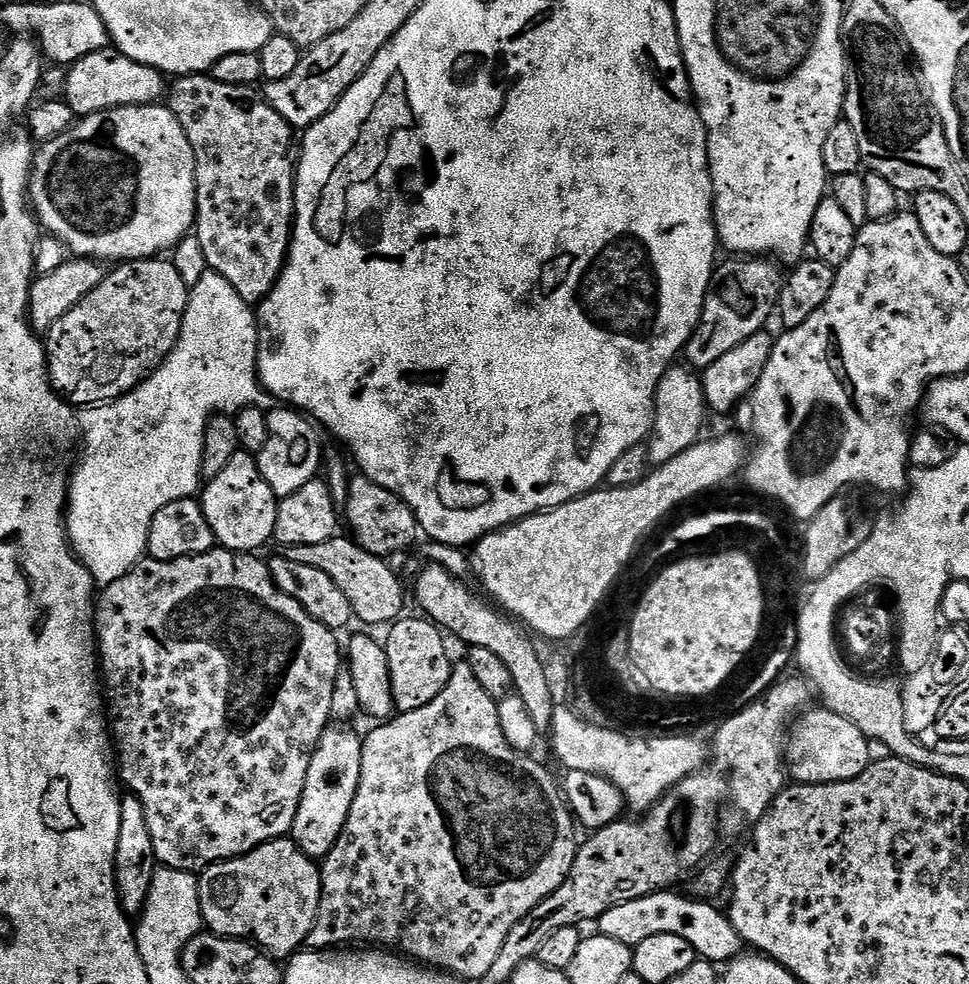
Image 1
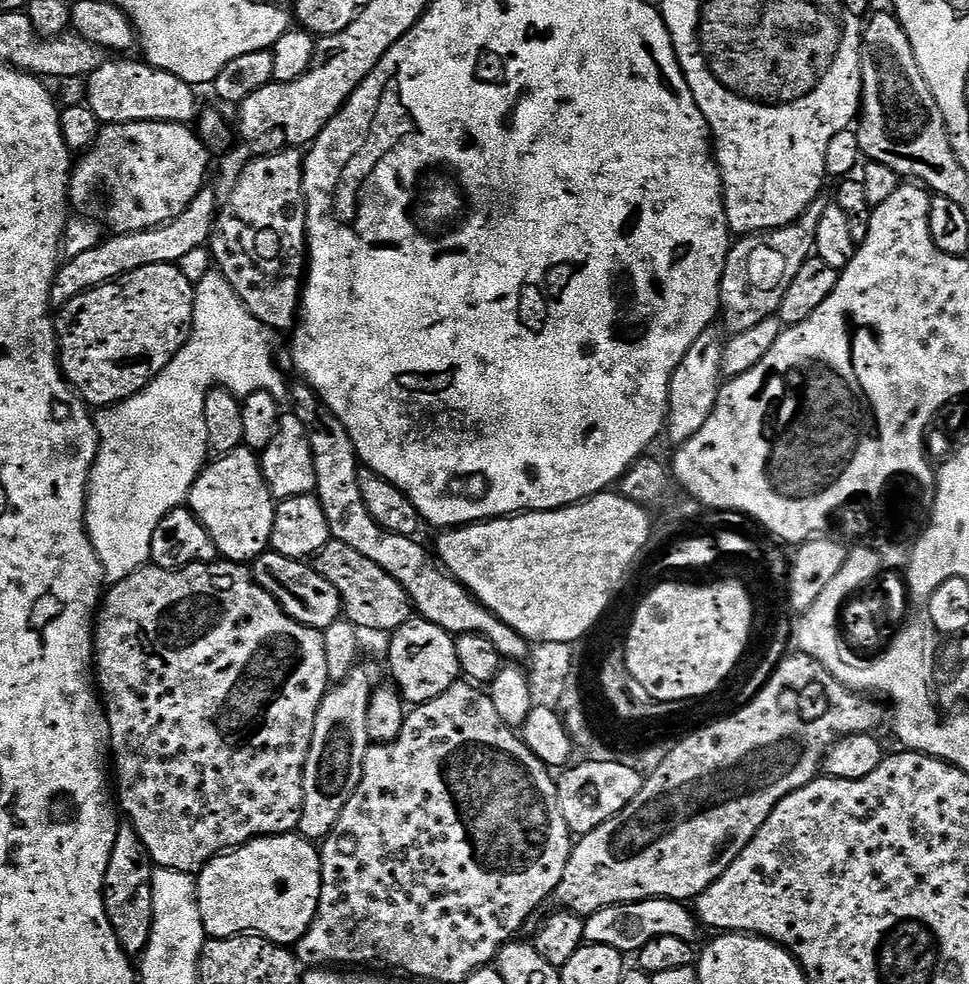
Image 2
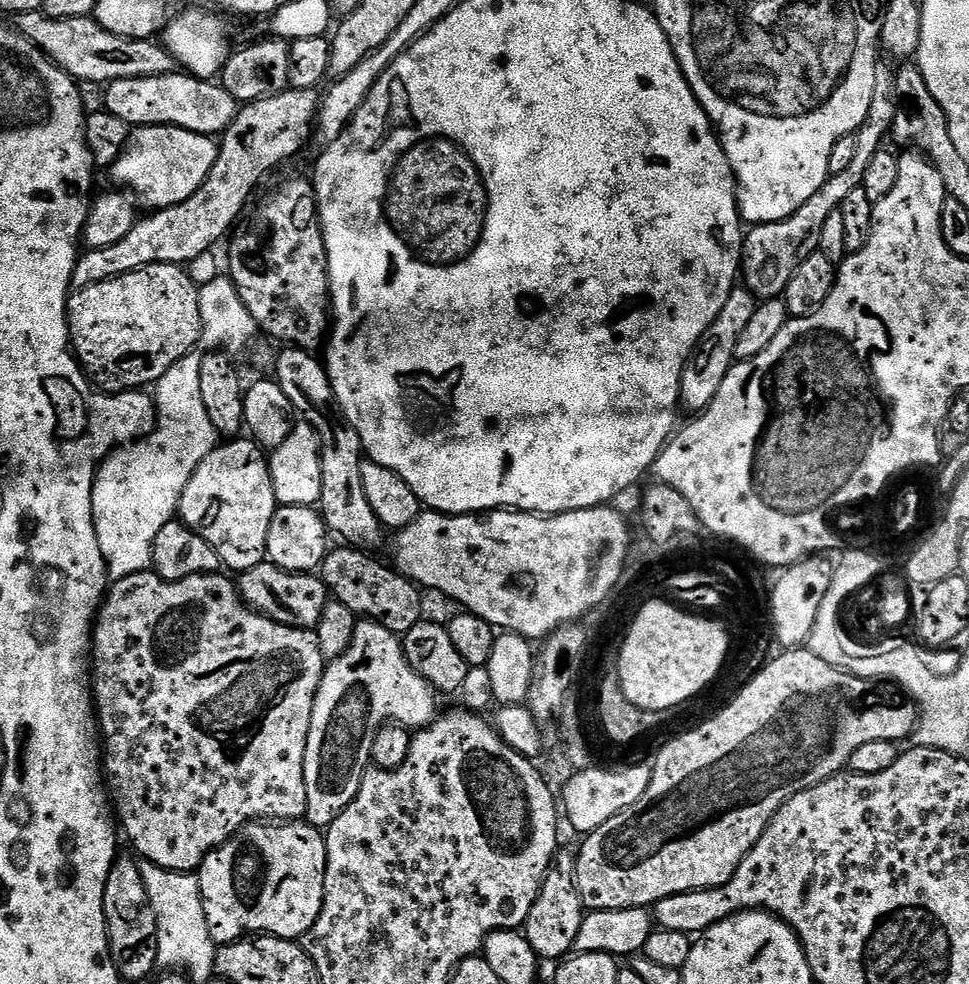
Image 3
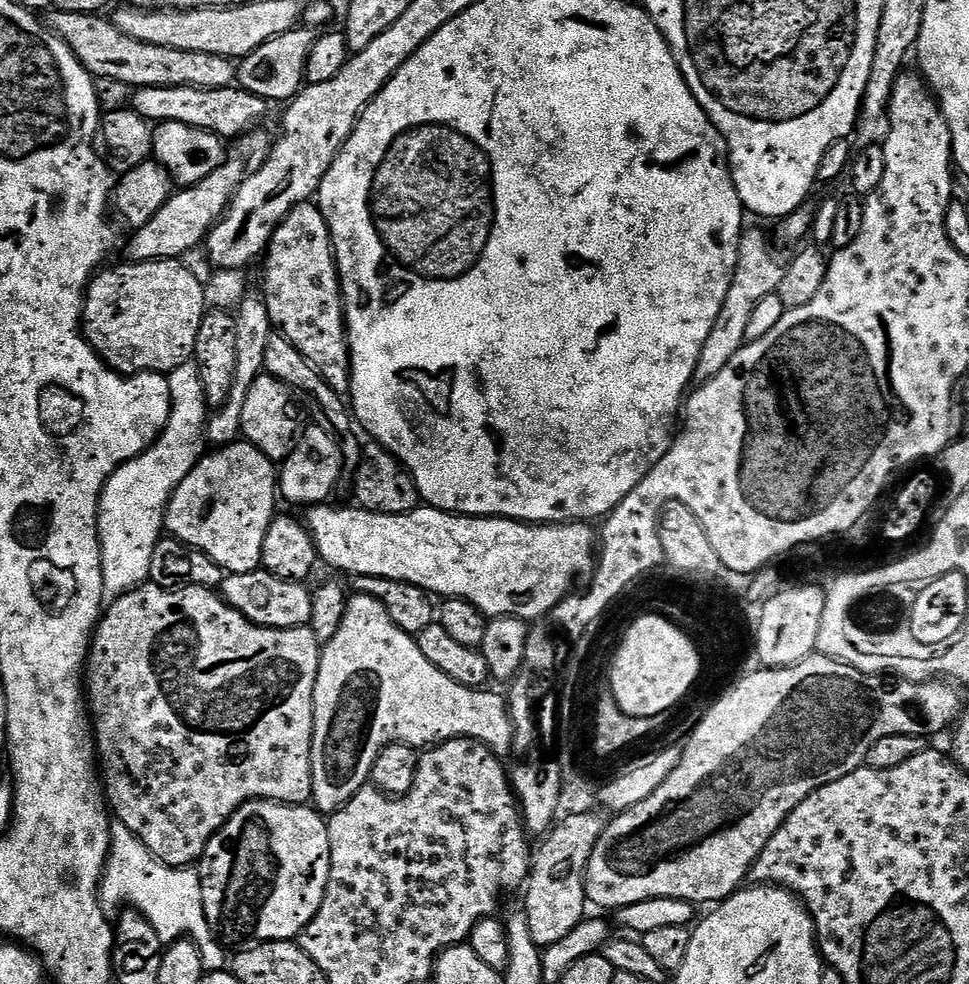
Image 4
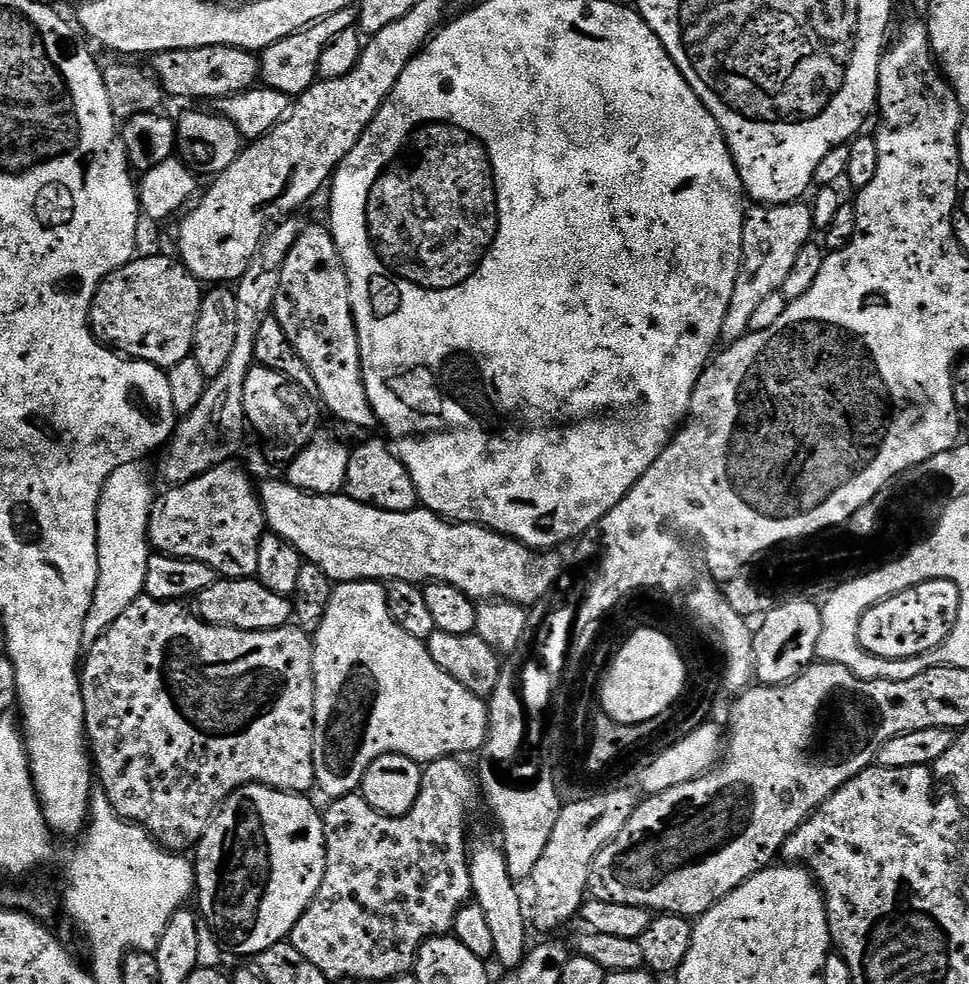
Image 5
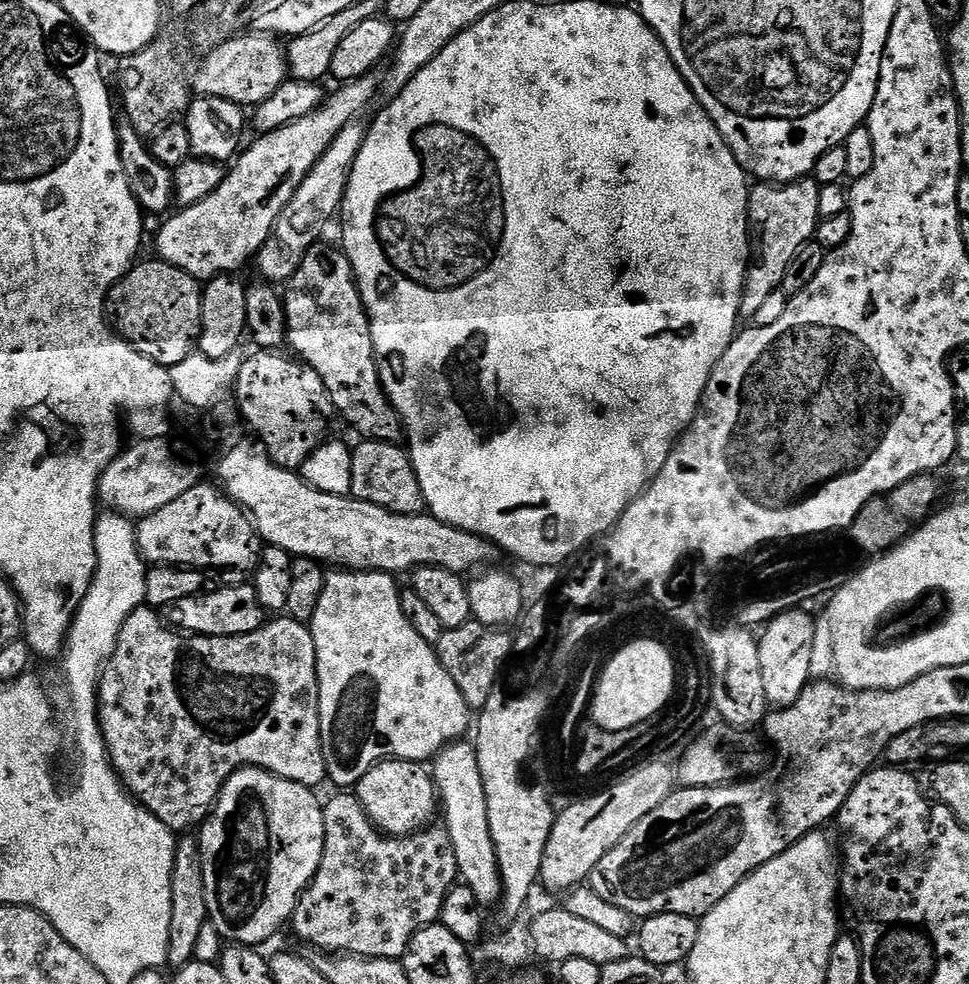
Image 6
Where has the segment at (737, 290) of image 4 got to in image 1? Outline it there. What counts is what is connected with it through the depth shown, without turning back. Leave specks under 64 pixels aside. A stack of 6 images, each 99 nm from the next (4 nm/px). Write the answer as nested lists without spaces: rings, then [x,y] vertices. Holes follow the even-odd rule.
[[[673,366],[662,374],[656,391],[656,411],[652,418],[652,430],[648,445],[648,459],[659,466],[678,458],[690,446],[701,439],[700,431],[704,428],[704,386],[701,377],[691,367]]]

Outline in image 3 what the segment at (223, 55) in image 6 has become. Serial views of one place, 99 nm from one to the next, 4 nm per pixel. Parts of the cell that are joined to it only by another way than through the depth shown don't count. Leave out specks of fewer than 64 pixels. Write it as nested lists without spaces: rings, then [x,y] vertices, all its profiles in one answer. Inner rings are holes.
[[[42,10],[22,14],[15,17],[15,27],[34,46],[38,46],[51,58],[53,64],[79,82],[98,82],[105,86],[122,78],[154,78],[165,76],[167,72],[177,71],[178,65],[168,53],[163,43],[151,40],[135,40],[134,38],[118,38],[118,34],[110,34],[110,30],[102,30],[92,16],[82,18],[62,18],[55,20]]]

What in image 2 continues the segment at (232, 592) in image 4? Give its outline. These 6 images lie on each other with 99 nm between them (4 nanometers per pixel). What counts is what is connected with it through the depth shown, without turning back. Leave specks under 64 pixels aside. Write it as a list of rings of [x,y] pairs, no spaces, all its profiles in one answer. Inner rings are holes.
[[[274,551],[263,552],[258,559],[251,561],[252,576],[282,606],[290,618],[302,622],[311,628],[321,630],[334,626],[334,622],[341,619],[344,612],[344,603],[340,601],[338,590],[318,574],[311,563],[294,558],[286,558]]]

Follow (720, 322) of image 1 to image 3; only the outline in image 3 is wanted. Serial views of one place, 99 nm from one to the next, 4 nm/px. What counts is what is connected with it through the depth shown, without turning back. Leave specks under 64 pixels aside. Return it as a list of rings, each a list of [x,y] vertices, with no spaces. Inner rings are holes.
[[[884,70],[876,73],[876,89],[870,102],[870,108],[866,114],[866,122],[862,122],[860,129],[854,133],[856,145],[854,146],[854,159],[850,161],[850,166],[838,174],[831,174],[822,190],[814,194],[814,198],[809,198],[807,202],[802,202],[798,210],[785,220],[779,220],[773,224],[758,224],[747,229],[744,237],[744,255],[742,257],[742,284],[753,296],[757,298],[780,298],[786,290],[786,282],[794,278],[794,270],[806,258],[810,258],[812,252],[820,247],[822,238],[822,225],[830,214],[840,211],[842,202],[846,202],[846,197],[854,189],[861,187],[866,174],[866,166],[870,166],[870,158],[881,151],[880,144],[889,135],[896,113],[897,101],[894,99],[894,76],[891,71]]]

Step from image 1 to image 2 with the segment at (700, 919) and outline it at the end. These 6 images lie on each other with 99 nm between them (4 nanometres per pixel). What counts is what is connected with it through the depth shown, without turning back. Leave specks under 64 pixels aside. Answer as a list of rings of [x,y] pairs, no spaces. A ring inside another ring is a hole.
[[[639,900],[633,904],[615,904],[598,910],[584,922],[584,943],[610,946],[625,954],[638,954],[646,942],[669,936],[695,941],[698,921],[693,909],[679,900]]]

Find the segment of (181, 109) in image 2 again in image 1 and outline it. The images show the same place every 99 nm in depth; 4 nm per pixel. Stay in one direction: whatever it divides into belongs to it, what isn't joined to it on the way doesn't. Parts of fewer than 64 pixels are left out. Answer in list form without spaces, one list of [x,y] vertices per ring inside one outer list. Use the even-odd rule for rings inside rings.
[[[118,50],[86,54],[86,58],[67,69],[67,74],[63,101],[70,106],[72,115],[76,118],[98,114],[111,108],[159,104],[166,96],[165,73],[142,62],[134,62],[134,58],[123,56]]]

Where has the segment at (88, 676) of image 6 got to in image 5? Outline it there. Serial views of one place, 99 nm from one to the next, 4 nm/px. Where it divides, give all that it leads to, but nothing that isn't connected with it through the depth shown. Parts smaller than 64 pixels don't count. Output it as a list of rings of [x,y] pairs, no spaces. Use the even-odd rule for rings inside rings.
[[[137,462],[118,466],[118,470],[110,474],[102,490],[102,498],[98,502],[98,586],[94,590],[90,614],[86,614],[84,623],[84,643],[88,646],[126,611],[126,606],[130,606],[130,602],[144,595],[146,562],[150,555],[148,523],[154,495],[152,496],[152,480],[142,465],[143,463]]]

